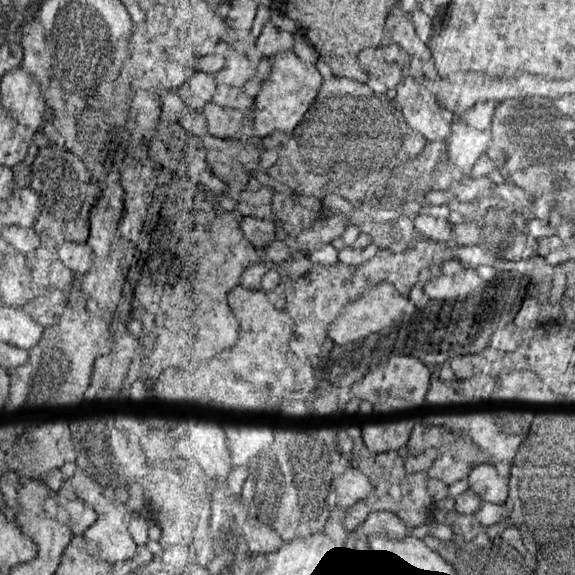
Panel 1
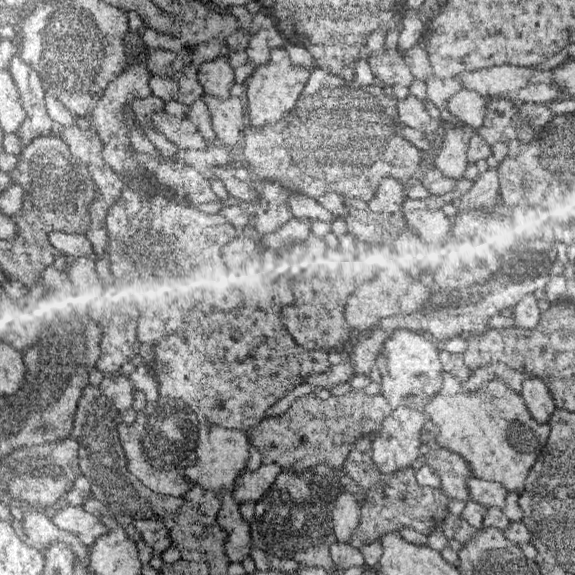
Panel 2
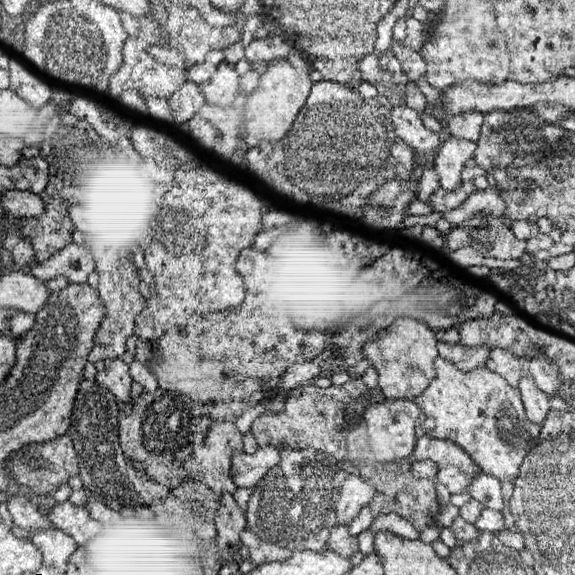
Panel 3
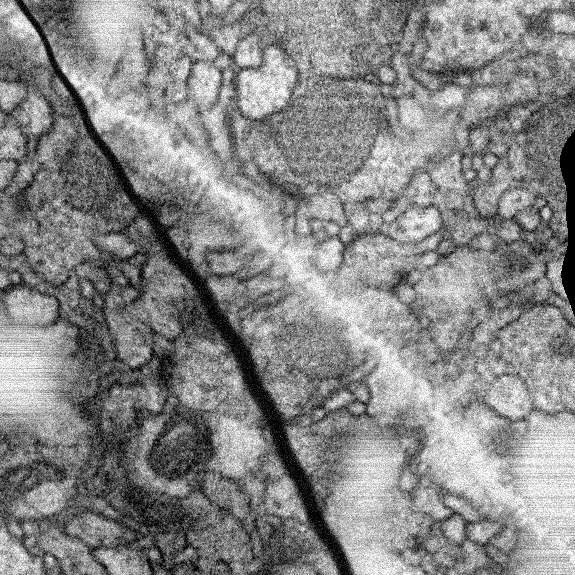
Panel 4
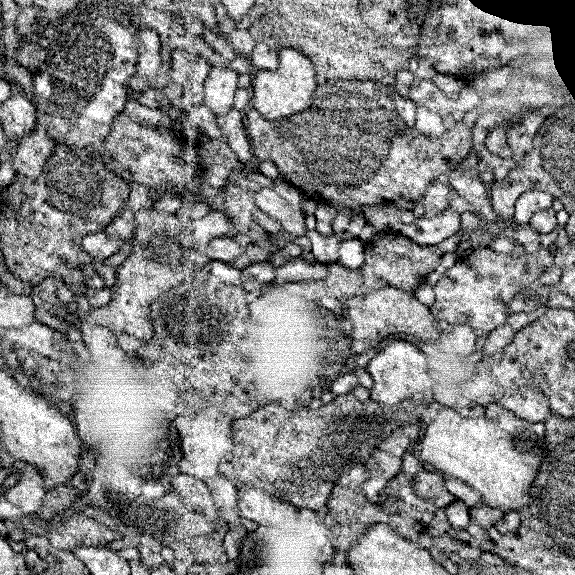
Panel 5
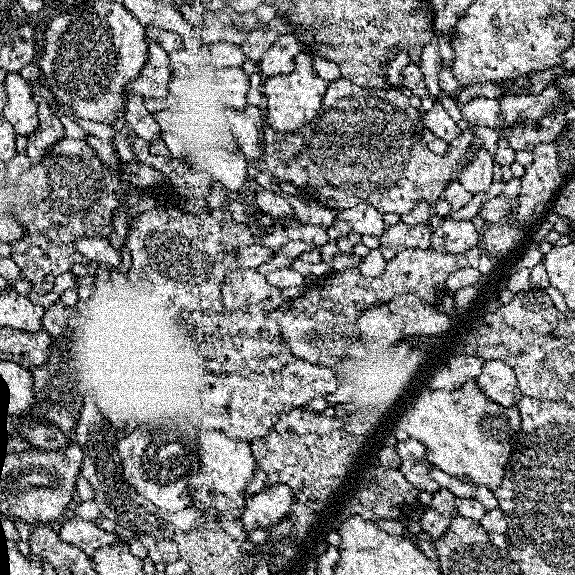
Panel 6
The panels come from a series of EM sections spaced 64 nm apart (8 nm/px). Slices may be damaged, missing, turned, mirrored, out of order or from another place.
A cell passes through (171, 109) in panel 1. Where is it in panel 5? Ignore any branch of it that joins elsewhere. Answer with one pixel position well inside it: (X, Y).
(180, 62)

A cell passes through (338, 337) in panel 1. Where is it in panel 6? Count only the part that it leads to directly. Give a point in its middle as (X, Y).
(383, 325)

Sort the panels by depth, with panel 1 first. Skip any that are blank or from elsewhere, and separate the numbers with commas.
1, 3, 2, 6, 4, 5

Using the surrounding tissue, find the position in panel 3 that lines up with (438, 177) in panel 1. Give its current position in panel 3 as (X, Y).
(425, 186)

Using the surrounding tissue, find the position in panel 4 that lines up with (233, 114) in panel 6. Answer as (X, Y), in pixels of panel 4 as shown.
(206, 106)

